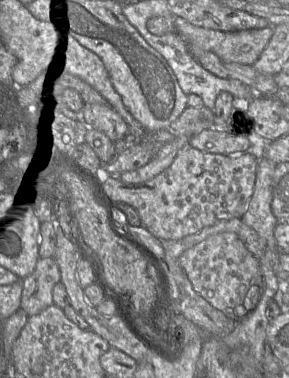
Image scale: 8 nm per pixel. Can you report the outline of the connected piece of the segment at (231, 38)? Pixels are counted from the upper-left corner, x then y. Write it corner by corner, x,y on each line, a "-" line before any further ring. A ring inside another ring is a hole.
175,17
174,28
186,42
194,58
207,51
213,52
225,62
246,65
253,65
256,62
273,35
273,27
270,25
262,29
218,31
193,25
181,17

